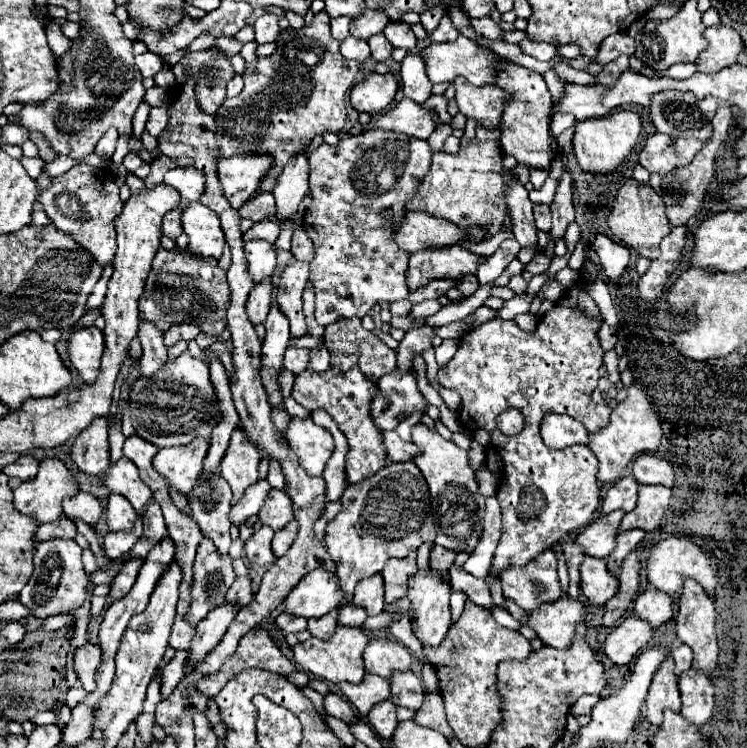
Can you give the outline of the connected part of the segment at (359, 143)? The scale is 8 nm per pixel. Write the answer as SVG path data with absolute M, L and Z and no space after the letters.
M382 130L340 138L336 146L322 142L308 154L312 204L304 212L302 228L316 248L308 282L316 294L314 316L320 326L328 326L340 318L364 318L368 310L380 302L408 298L404 274L410 254L398 248L394 242L394 230L400 226L400 220L404 220L406 202L414 196L414 192L418 192L418 186L430 168L430 160L432 148L428 142Z

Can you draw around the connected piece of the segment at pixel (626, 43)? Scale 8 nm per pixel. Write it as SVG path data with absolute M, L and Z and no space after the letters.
M618 32L606 38L606 42L602 42L600 52L596 56L596 62L600 64L608 64L614 58L618 58L620 54L634 54L634 38L630 38L626 32Z

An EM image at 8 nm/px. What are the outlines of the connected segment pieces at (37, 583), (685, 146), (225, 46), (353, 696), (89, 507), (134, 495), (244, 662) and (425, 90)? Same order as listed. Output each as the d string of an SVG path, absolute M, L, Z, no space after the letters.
M50 540L36 546L34 554L34 572L28 586L20 592L20 602L36 616L38 620L66 614L84 604L88 596L88 576L82 566L82 548L76 542Z
M656 132L650 136L640 150L640 164L650 172L650 174L672 174L674 170L690 164L690 160L702 150L706 142L694 140L694 138L672 138L668 134Z
M219 37L216 39L216 47L222 54L232 57L240 52L243 44L236 41L234 37Z
M366 674L360 684L342 682L340 690L360 716L366 716L374 704L390 698L390 682L376 674Z
M78 492L72 498L66 498L66 502L62 502L62 512L66 518L70 520L82 520L84 524L88 524L90 528L94 528L104 512L102 502L92 496L90 492Z
M120 458L116 464L112 464L102 478L104 486L110 492L128 498L136 512L142 512L146 502L152 500L152 490L138 478L138 468L128 458Z
M256 628L244 634L238 644L238 654L232 654L224 662L224 670L220 670L220 674L222 678L232 678L246 668L262 668L280 676L288 676L296 670L296 666L280 652L280 648L264 628Z
M426 36L416 42L414 50L406 54L402 60L402 92L406 98L414 100L416 104L422 104L430 98L432 82L426 78L426 64L422 62L422 50L432 44L432 38Z

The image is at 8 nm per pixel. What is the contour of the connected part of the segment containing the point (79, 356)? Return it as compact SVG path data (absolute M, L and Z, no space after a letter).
M96 326L78 330L68 338L70 362L86 384L94 384L100 374L102 350L104 350L104 334Z

